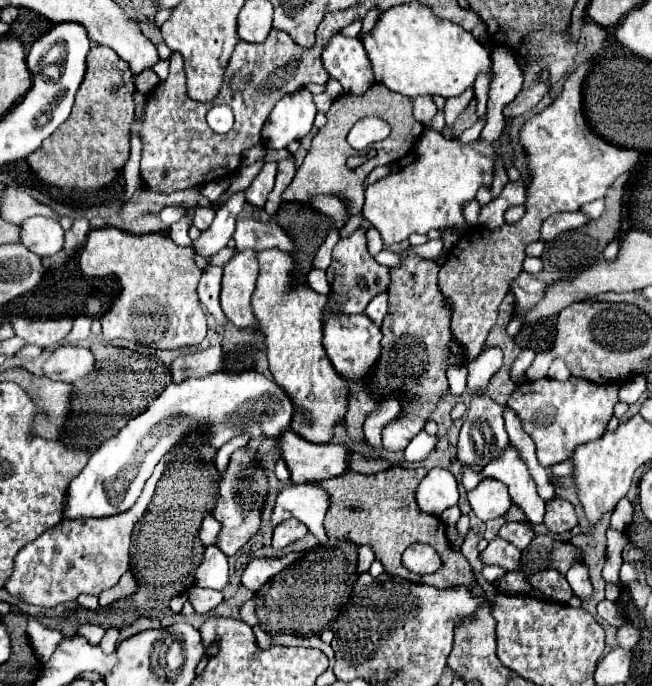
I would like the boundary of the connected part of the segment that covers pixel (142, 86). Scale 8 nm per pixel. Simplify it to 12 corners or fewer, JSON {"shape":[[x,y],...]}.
{"shape":[[145,71],[135,77],[135,87],[149,95],[159,77],[153,71]]}

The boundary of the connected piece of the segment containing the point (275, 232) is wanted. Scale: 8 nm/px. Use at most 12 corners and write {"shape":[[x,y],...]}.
{"shape":[[239,219],[237,249],[293,251],[293,241],[273,223]]}

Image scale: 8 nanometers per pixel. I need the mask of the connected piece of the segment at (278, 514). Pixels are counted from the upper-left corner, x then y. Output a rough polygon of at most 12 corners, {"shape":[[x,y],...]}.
{"shape":[[291,483],[277,495],[273,527],[295,517],[327,545],[329,491]]}

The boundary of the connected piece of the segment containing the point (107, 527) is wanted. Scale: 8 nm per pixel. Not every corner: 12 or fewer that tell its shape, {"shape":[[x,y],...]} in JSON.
{"shape":[[168,452],[129,511],[63,521],[17,553],[9,595],[49,609],[129,569],[133,525],[179,458]]}

